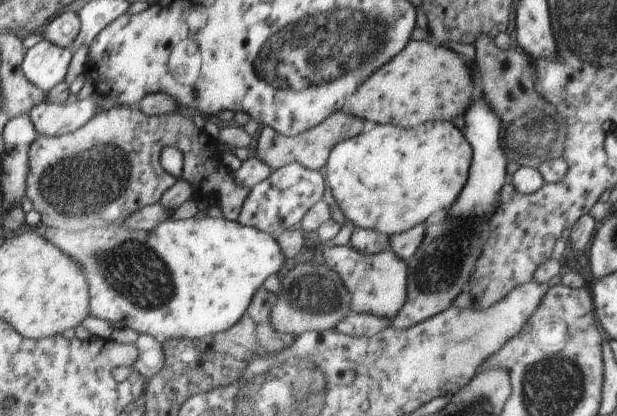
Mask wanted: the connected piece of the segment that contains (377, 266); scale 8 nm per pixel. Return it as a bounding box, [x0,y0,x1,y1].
[323,244,408,319]

